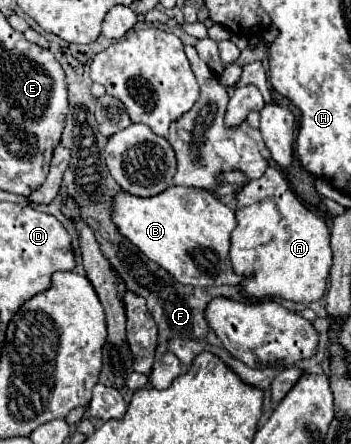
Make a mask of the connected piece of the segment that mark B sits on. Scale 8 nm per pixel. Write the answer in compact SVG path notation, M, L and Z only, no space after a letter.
M171 185L159 195L137 197L131 193L113 195L111 221L119 233L129 239L147 259L163 267L183 285L239 285L241 277L233 273L229 261L229 235L235 213L205 189Z

